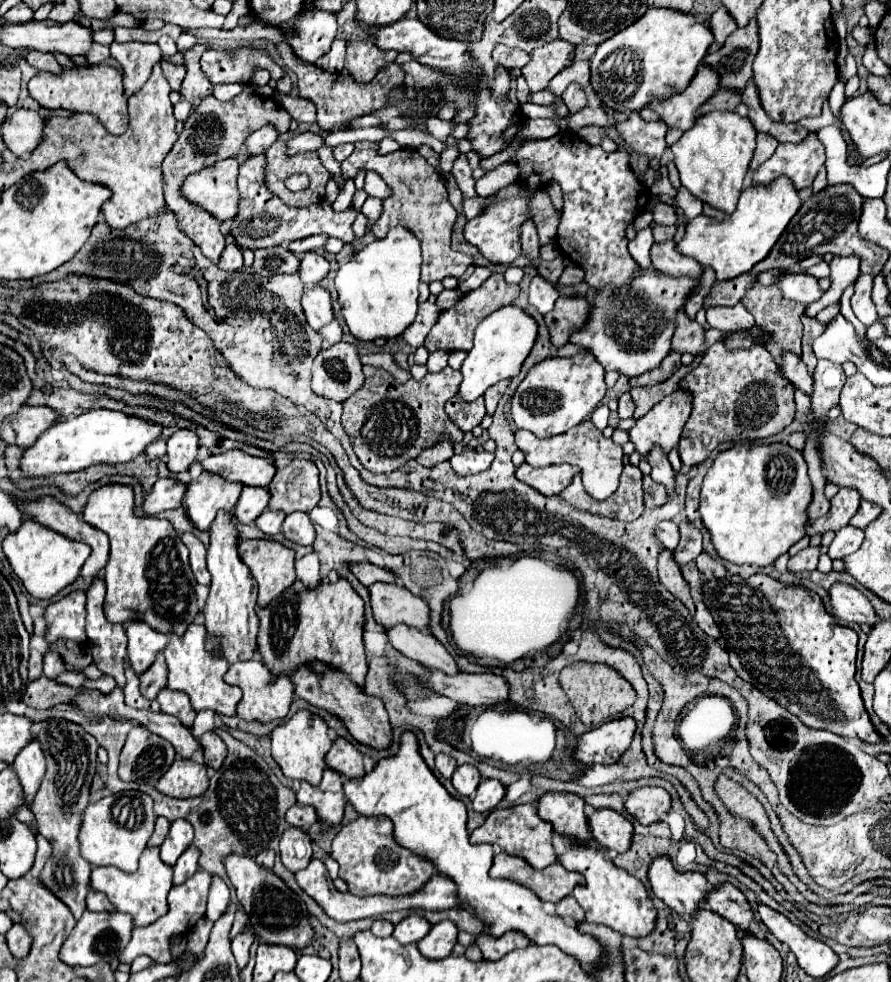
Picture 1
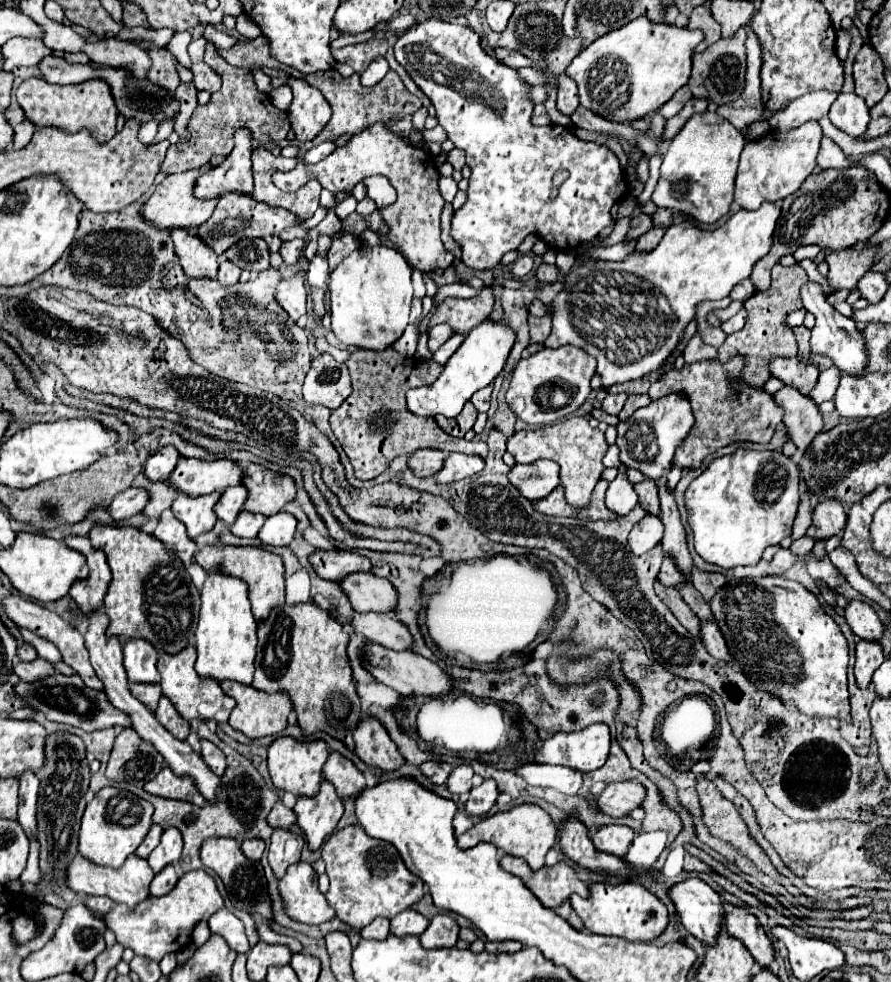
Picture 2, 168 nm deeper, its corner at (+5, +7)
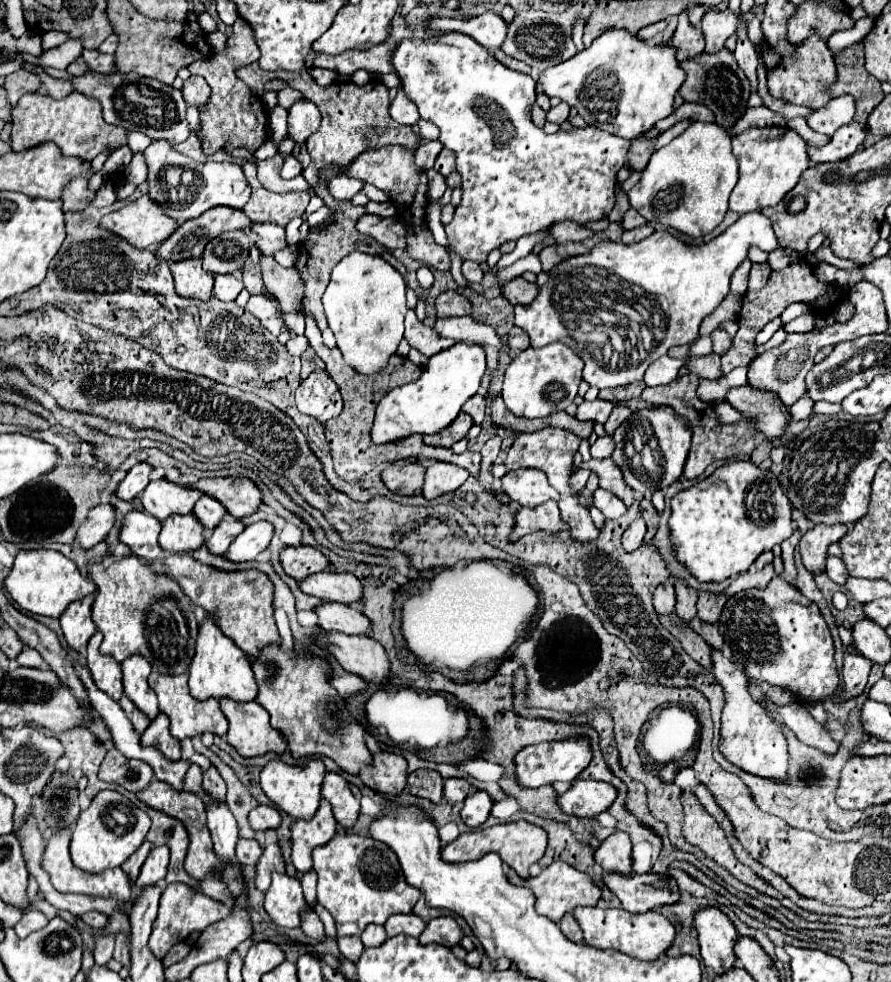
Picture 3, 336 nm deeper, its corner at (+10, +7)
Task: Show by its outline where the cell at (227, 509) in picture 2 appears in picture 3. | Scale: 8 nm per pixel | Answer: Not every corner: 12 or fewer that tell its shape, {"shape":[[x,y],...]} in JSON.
{"shape":[[203,495],[193,513],[215,529],[225,515],[225,507],[209,495]]}

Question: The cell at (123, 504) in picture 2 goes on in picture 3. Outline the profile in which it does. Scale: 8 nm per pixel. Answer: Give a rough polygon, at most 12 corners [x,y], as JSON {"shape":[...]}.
{"shape":[[111,503],[93,507],[77,531],[81,547],[97,545],[115,523]]}

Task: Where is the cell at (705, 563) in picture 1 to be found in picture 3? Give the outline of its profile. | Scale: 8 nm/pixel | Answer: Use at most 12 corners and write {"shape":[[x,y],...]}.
{"shape":[[699,591],[699,617],[717,623],[727,597]]}

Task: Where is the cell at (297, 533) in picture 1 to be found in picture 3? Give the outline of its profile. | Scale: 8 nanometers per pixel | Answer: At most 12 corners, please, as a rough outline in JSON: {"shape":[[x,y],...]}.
{"shape":[[269,521],[249,525],[227,549],[231,561],[253,561],[269,547]]}

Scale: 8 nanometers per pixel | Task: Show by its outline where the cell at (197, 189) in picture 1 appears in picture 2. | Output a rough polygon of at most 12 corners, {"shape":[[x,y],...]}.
{"shape":[[168,175],[140,209],[160,231],[196,229],[216,201],[194,201],[194,177]]}

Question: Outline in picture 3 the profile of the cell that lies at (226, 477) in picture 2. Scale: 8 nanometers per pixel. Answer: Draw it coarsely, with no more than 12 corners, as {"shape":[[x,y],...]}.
{"shape":[[161,477],[145,487],[139,501],[165,521],[189,513],[201,495],[189,485]]}

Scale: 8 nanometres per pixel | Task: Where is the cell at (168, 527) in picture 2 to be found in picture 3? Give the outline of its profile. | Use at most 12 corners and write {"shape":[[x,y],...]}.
{"shape":[[131,511],[121,541],[147,561],[165,557],[157,541],[161,523]]}

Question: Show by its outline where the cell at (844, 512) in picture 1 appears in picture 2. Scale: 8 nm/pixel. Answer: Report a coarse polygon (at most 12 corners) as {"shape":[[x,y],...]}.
{"shape":[[822,501],[816,507],[808,537],[820,541],[846,527],[840,501]]}

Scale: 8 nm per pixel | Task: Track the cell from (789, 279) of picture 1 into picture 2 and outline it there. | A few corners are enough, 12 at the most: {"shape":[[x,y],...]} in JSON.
{"shape":[[818,283],[802,287],[816,317],[812,351],[840,371],[862,371],[866,347],[850,317],[840,315]]}

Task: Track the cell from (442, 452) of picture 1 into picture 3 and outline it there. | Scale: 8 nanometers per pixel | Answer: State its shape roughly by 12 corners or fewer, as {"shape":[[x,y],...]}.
{"shape":[[421,461],[389,465],[381,479],[391,491],[413,495],[425,479]]}

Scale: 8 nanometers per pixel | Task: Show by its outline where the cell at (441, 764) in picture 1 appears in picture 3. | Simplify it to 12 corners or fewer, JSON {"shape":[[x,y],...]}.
{"shape":[[437,771],[409,773],[407,789],[413,795],[439,803],[443,777]]}

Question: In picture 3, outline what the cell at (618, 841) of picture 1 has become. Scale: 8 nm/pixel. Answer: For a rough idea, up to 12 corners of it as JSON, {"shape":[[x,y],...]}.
{"shape":[[615,831],[595,849],[603,871],[631,873],[631,839]]}

